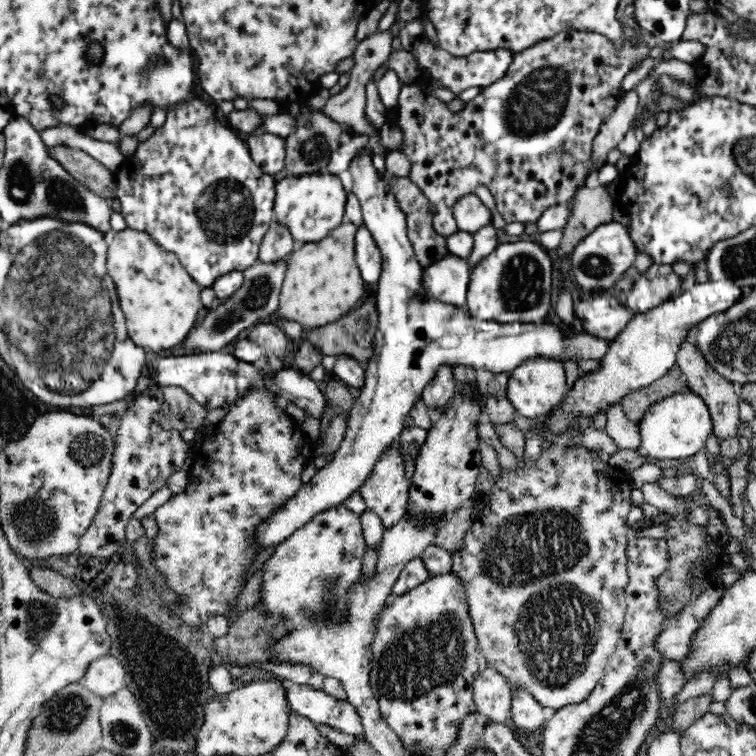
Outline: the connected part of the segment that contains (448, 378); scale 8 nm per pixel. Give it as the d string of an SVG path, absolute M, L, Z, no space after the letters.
M444 365L435 372L430 383L428 383L421 394L424 405L428 408L445 408L448 402L455 396L458 390L458 382L454 380L454 366Z

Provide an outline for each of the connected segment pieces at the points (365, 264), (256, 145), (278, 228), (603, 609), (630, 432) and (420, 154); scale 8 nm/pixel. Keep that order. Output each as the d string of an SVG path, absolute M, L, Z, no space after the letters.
M364 226L357 227L355 236L356 266L367 283L377 283L381 274L381 254L371 232Z
M249 134L245 138L252 160L266 174L275 176L285 170L285 138L275 134Z
M273 219L260 244L258 261L273 263L288 258L292 252L293 242L294 237L288 231L288 227Z
M550 442L542 448L536 460L524 459L519 462L515 470L502 469L500 478L492 484L492 492L487 503L482 503L478 508L478 520L472 522L464 546L456 551L453 556L451 572L460 579L462 587L466 589L469 615L471 616L477 645L482 655L483 663L488 663L490 669L504 675L511 686L525 688L543 708L559 708L570 704L582 702L599 680L604 676L608 660L616 651L626 614L626 588L629 584L627 571L627 543L628 514L633 506L630 491L633 489L628 479L628 472L623 469L611 467L608 460L600 457L587 448L579 446L558 446Z
M621 403L611 404L606 410L607 423L605 430L618 448L637 449L641 445L639 426L628 420Z
M624 22L623 30L624 46L620 50L606 36L592 32L581 32L576 29L568 29L566 33L556 34L552 40L536 42L532 48L514 54L513 62L510 64L507 74L497 82L490 84L490 86L481 87L480 94L474 100L466 102L465 108L457 114L449 110L448 103L440 102L438 98L419 91L414 83L401 86L399 106L391 111L388 121L398 123L402 127L402 131L404 131L404 146L402 146L400 151L406 154L412 164L412 170L408 179L420 188L430 201L431 207L435 208L435 212L433 212L433 227L438 234L445 237L454 234L458 230L457 222L453 215L453 206L465 194L489 193L493 196L495 206L507 224L510 224L510 222L535 223L545 208L569 202L576 188L580 187L590 174L598 172L592 163L592 142L596 138L600 126L606 122L610 115L613 115L614 110L621 104L623 96L626 94L624 89L622 89L622 82L626 74L633 70L635 63L639 60L648 59L651 51L648 44L642 40L638 28L634 28L633 25L626 25L626 22Z

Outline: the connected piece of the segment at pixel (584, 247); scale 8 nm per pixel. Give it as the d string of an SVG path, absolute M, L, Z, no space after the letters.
M612 221L601 224L591 233L588 233L573 249L574 273L576 284L586 292L607 290L632 266L638 254L631 236L623 224Z

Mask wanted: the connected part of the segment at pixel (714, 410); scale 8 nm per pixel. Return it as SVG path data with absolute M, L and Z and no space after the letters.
M696 330L690 332L690 336L681 344L677 352L677 368L685 375L685 378L687 378L688 390L695 392L704 400L706 406L709 408L713 422L713 433L716 435L718 442L728 437L736 437L738 436L736 430L742 425L738 417L739 397L734 391L733 383L726 380L720 373L710 367L704 355L702 355L702 351L700 351L698 345L696 345L694 332L696 332Z

